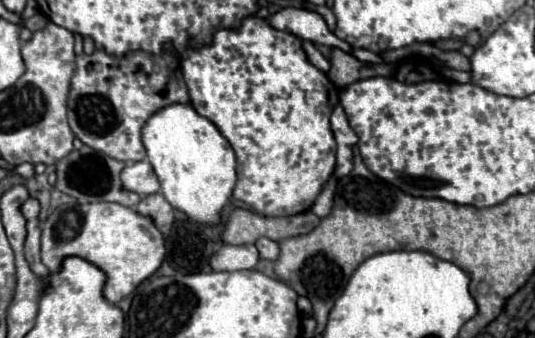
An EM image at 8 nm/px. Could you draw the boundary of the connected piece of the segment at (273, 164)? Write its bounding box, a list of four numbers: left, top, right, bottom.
[181,16,339,216]

